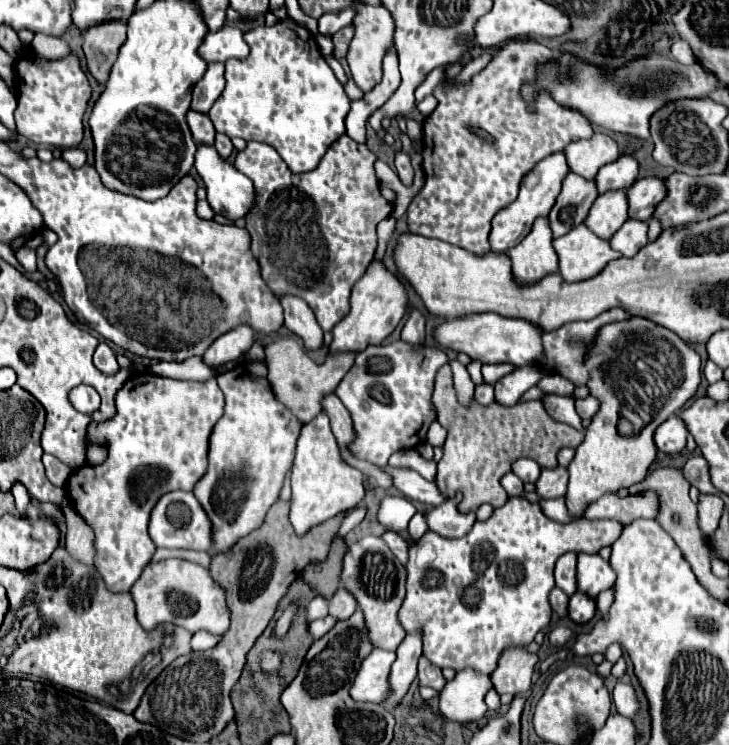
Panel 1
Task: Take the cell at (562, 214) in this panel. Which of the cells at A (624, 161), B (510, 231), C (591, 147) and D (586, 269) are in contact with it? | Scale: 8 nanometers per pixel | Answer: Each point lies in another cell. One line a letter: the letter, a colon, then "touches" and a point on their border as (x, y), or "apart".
A: touches (597, 187)
B: touches (559, 193)
C: touches (581, 175)
D: touches (568, 230)

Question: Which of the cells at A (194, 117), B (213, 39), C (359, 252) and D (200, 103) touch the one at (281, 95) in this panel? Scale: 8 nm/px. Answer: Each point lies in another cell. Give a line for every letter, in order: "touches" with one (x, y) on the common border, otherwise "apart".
A: touches (212, 122)
B: touches (243, 57)
C: touches (286, 162)
D: touches (222, 90)

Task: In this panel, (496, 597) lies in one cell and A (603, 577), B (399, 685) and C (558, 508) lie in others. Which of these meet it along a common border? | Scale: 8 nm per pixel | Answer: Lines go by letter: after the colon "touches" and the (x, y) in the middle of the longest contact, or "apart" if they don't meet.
A: touches (588, 552)
B: touches (421, 638)
C: touches (554, 518)

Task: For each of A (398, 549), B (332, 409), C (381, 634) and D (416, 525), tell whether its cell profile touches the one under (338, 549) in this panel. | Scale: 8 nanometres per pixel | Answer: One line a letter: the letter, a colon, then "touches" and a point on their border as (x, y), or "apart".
A: apart
B: apart
C: touches (342, 568)
D: apart

